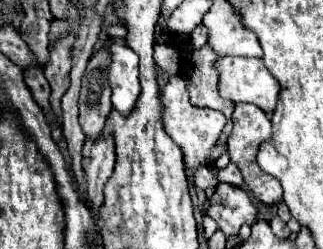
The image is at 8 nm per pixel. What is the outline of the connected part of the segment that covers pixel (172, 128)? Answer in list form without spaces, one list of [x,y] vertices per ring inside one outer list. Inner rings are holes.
[[[170,77],[170,83],[166,83],[160,89],[160,103],[162,103],[162,121],[166,133],[174,139],[174,143],[184,151],[184,163],[190,173],[196,173],[200,167],[210,167],[212,161],[208,155],[218,143],[218,137],[226,125],[226,117],[220,111],[208,109],[208,107],[196,107],[192,105],[188,97],[188,89],[182,77]]]

